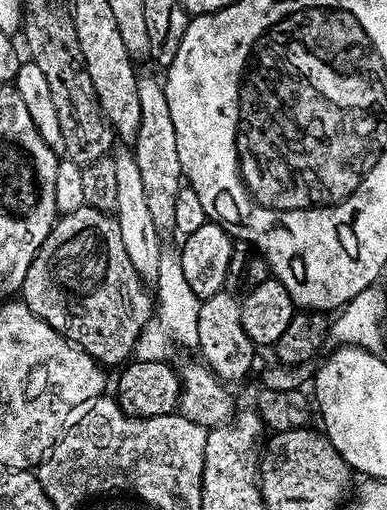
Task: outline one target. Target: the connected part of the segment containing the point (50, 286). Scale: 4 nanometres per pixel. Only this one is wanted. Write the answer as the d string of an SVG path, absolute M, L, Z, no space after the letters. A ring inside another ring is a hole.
M84 205L76 208L76 212L68 212L61 215L55 221L53 228L50 229L49 236L44 240L44 244L36 252L36 256L32 260L32 264L28 268L28 276L24 276L24 284L20 291L21 301L26 303L28 309L33 314L40 316L46 321L57 334L62 334L74 345L78 346L81 350L92 355L103 367L118 368L123 365L133 355L134 345L137 344L138 337L144 327L151 325L152 322L152 298L149 294L146 295L147 287L144 285L140 275L136 272L136 268L132 268L132 260L128 260L128 251L124 249L124 239L120 236L120 224L117 217L113 213L105 214L96 208Z

